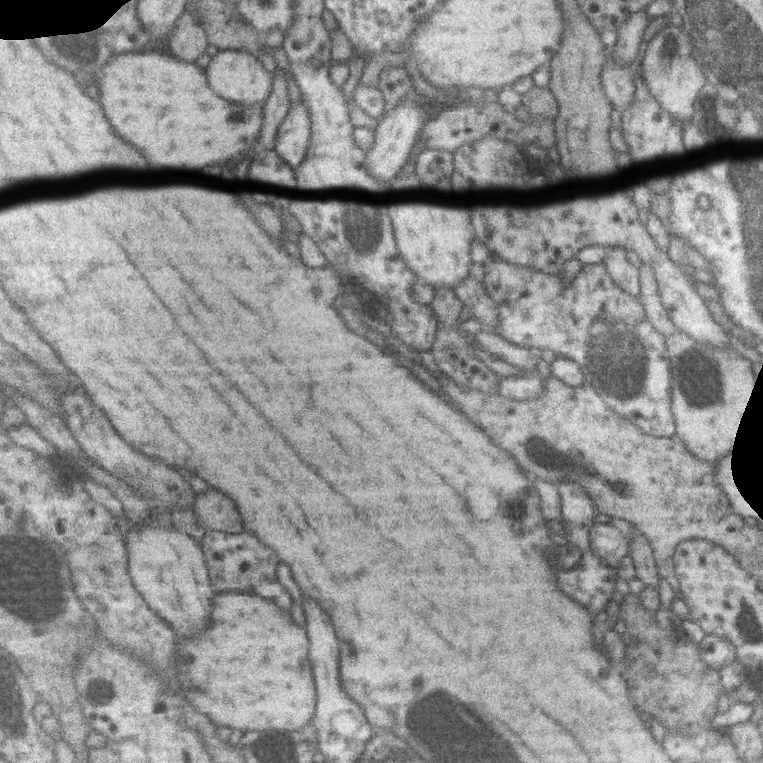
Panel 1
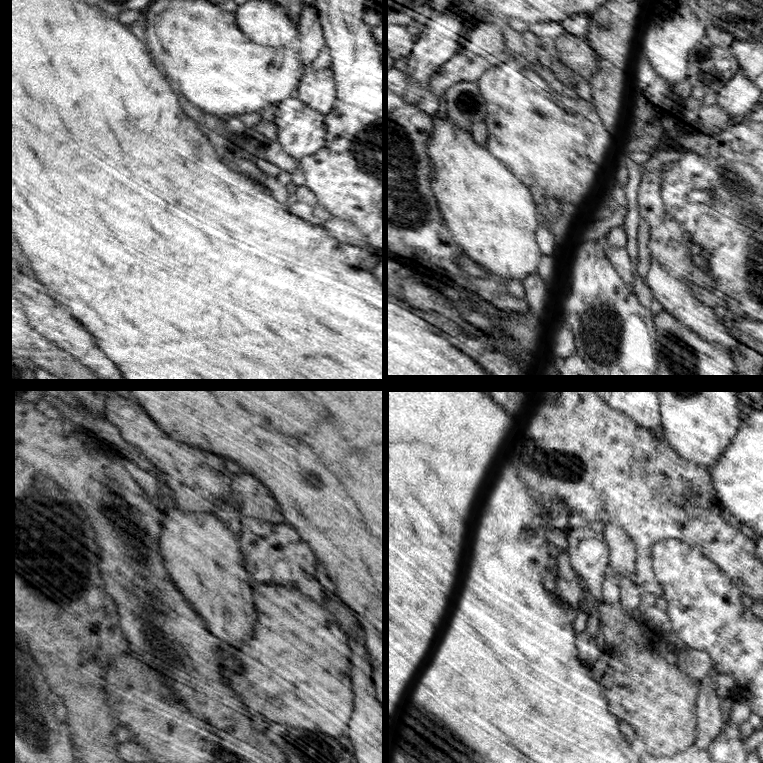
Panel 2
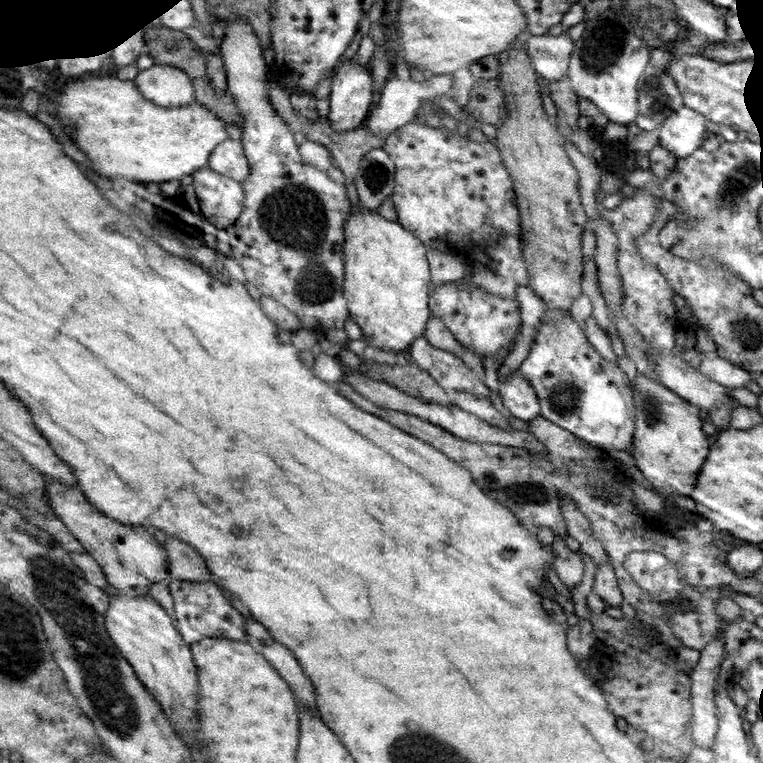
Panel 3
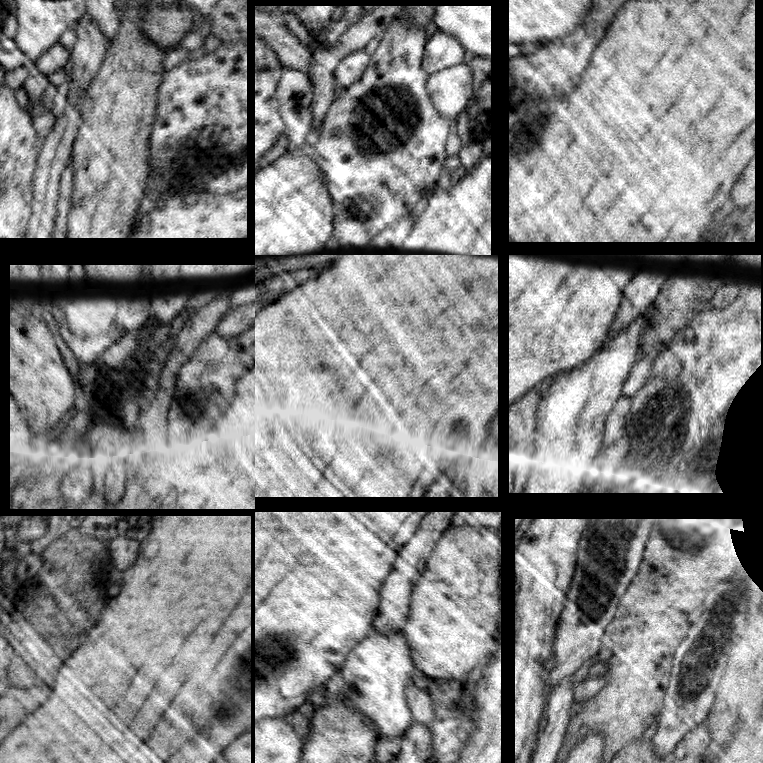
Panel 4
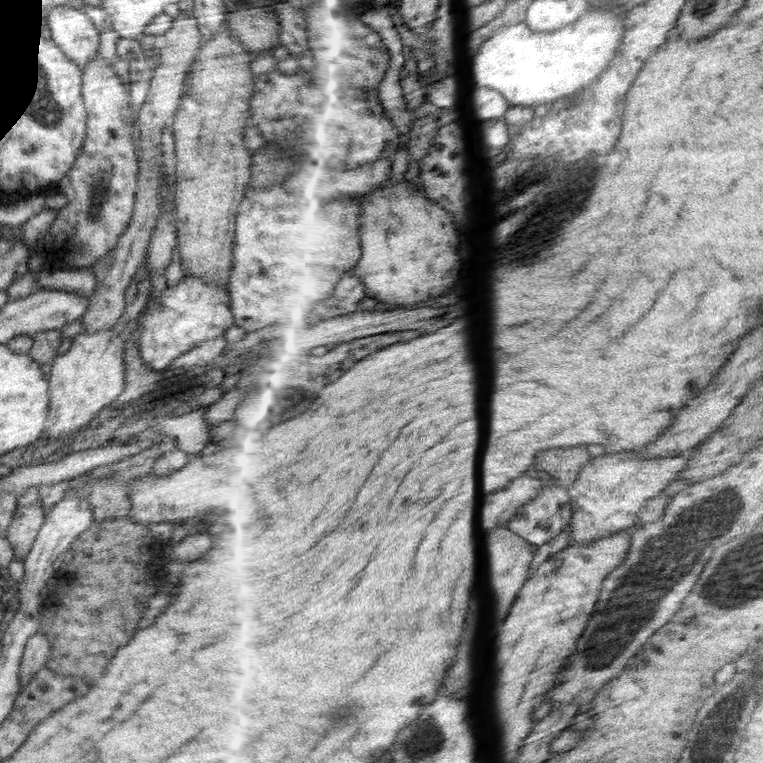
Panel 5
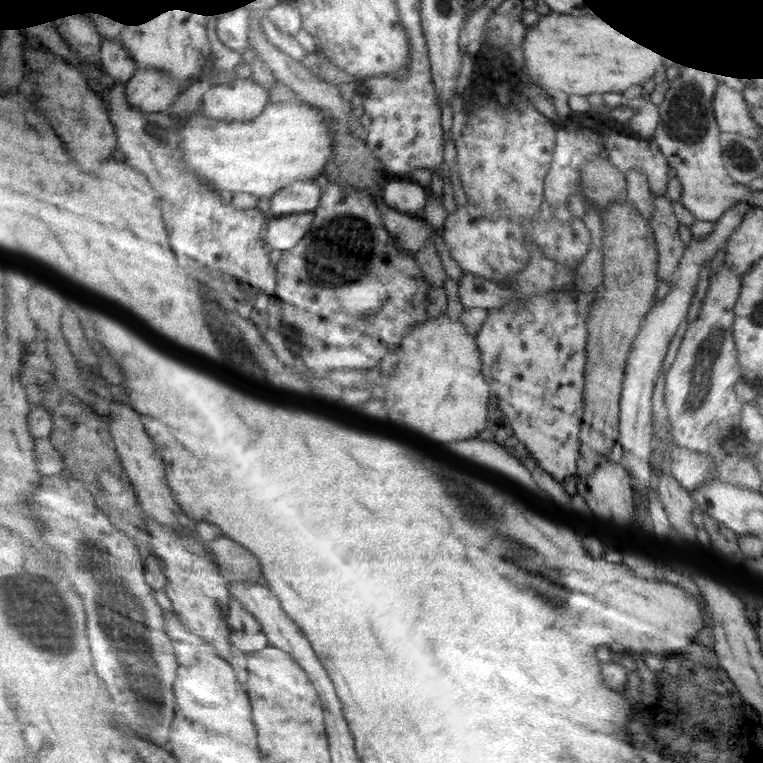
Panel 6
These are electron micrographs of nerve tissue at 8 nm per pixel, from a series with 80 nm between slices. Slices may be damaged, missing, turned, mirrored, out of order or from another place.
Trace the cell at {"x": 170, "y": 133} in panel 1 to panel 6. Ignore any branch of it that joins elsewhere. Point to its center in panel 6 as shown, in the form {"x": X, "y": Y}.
{"x": 285, "y": 144}

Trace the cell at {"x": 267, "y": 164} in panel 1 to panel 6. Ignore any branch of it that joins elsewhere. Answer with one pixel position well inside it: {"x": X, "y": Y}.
{"x": 283, "y": 234}

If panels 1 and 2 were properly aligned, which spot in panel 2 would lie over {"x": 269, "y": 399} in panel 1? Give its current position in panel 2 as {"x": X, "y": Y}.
{"x": 290, "y": 370}

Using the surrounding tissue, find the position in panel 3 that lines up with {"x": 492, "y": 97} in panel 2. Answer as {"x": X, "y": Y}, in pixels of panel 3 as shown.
{"x": 402, "y": 161}

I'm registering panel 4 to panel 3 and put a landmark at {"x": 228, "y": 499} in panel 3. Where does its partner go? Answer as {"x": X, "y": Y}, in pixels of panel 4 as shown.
{"x": 466, "y": 360}

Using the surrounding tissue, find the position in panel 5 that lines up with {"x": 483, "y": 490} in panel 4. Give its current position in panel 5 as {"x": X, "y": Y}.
{"x": 539, "y": 523}

